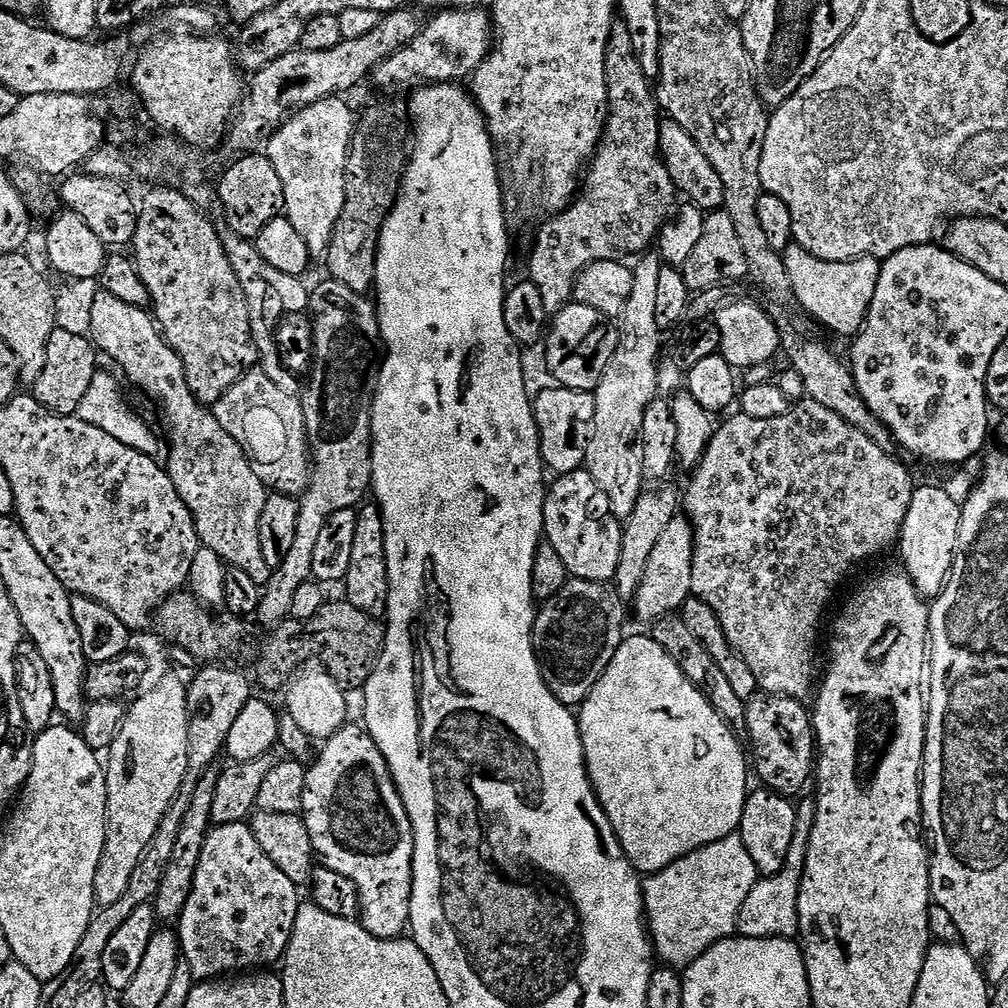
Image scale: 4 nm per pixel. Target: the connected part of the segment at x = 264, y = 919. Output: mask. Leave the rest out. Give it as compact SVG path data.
M247 823L215 825L208 833L206 846L202 846L202 858L198 862L198 874L194 874L194 886L190 890L190 898L186 902L178 921L180 955L190 966L193 981L211 982L217 978L227 977L229 974L244 974L249 970L264 970L269 966L279 965L283 961L284 952L288 948L294 930L294 922L302 907L300 892L301 889L294 882L290 882L290 878L286 878L286 874L282 874L282 870L278 870L278 866L274 866L274 862L270 862L270 858L266 858L266 854L262 854L262 846L258 846L258 838L254 838L251 827Z

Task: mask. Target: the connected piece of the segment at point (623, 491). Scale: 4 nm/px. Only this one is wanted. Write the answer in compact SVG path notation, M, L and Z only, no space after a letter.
M656 254L635 261L634 286L622 313L624 325L621 323L618 328L620 341L594 393L596 413L584 455L584 468L600 488L600 496L608 499L607 511L621 522L634 510L646 484L639 442L642 414L646 414L646 406L658 396L656 383L660 380L662 329L658 326L657 295L661 267L662 261Z

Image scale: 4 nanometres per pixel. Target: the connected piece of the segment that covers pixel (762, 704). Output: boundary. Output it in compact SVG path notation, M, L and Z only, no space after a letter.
M757 694L747 701L746 726L748 727L746 739L752 743L750 748L750 764L760 775L760 780L769 792L777 792L779 796L796 798L796 795L807 786L808 780L814 776L814 761L818 756L816 747L816 733L812 730L812 717L805 701L795 700L789 696L773 696L771 694Z

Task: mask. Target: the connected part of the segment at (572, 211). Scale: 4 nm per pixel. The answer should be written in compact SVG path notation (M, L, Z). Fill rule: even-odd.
M622 22L613 23L610 30L610 42L606 46L606 86L608 118L604 121L604 135L600 137L596 155L592 157L587 169L586 183L576 199L563 212L555 213L541 223L545 224L536 236L532 257L528 260L527 279L531 280L534 286L538 286L542 294L542 303L549 314L558 313L567 304L573 303L572 291L576 285L576 275L586 266L603 260L624 262L629 259L627 256L636 258L647 253L648 243L651 240L653 243L659 237L660 229L664 227L673 211L672 203L678 199L677 188L660 155L659 128L662 112L656 102L656 93L650 83L650 77L644 73L642 66L638 66L638 54L634 54L634 45L630 42L630 30Z

